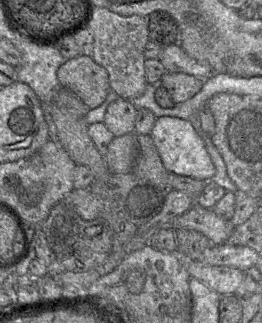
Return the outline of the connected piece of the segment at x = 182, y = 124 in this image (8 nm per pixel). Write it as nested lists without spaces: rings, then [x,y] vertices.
[[[170,116],[156,118],[150,135],[169,173],[211,181],[215,174],[215,166],[206,150],[202,136],[189,120]]]

